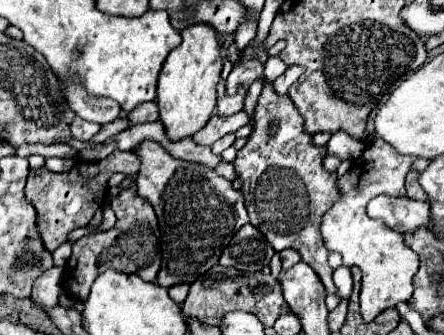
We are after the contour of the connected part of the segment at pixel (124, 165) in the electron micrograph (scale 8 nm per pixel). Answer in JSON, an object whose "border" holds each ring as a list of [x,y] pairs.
{"border":[[[113,151],[109,157],[101,161],[81,161],[67,173],[51,173],[43,169],[41,173],[29,173],[25,197],[37,209],[37,225],[39,233],[45,241],[45,249],[55,251],[63,245],[69,233],[77,227],[85,227],[95,211],[101,207],[107,195],[107,179],[115,173],[137,173],[141,167],[139,157],[131,151]]]}

